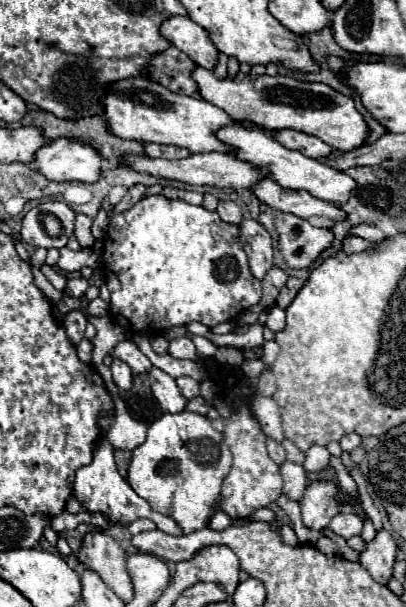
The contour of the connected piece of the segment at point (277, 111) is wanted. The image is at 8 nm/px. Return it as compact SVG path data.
M196 68L194 80L198 82L202 98L222 108L234 120L254 120L256 124L270 130L282 130L282 128L300 130L318 136L320 140L342 152L360 148L370 134L370 128L364 116L356 110L354 100L326 84L300 82L292 76L268 76L268 74L264 76L240 74L236 78L218 80L206 68Z

